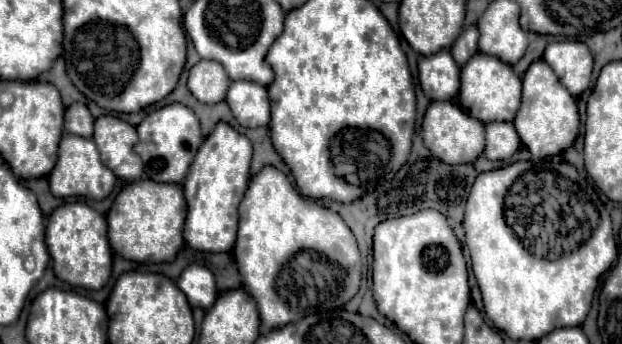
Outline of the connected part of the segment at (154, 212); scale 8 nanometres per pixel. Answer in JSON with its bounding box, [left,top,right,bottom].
[109,180,187,262]

